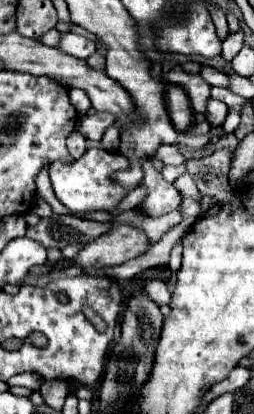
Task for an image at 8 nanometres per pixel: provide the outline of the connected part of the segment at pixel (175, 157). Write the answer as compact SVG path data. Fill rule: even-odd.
M161 145L153 158L173 166L180 166L185 162L184 156L178 152L175 145Z

